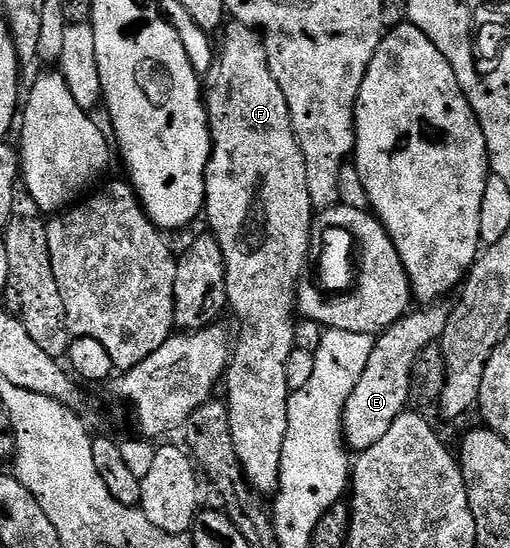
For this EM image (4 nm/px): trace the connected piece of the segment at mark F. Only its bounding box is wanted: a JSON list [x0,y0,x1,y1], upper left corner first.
[203,19,315,494]

